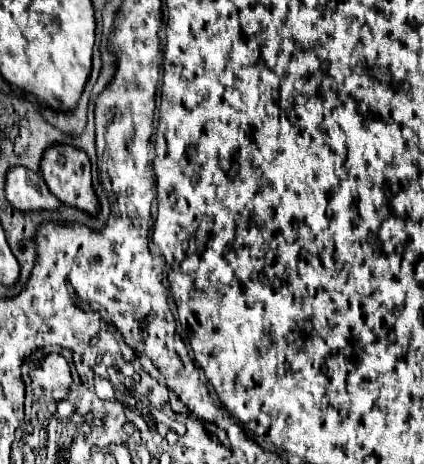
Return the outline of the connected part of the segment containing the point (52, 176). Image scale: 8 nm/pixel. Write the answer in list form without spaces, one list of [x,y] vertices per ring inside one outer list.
[[[53,143],[53,147],[49,147],[43,153],[41,159],[41,175],[49,187],[49,191],[65,205],[89,211],[91,215],[97,213],[99,209],[99,201],[95,197],[93,185],[91,185],[91,161],[85,155],[85,151],[75,149],[71,145],[61,145],[61,143]]]

